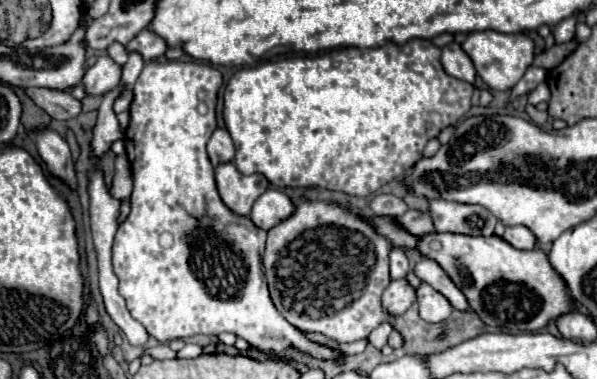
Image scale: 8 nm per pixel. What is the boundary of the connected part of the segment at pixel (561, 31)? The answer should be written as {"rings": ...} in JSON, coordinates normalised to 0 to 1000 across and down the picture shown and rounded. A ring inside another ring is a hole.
{"rings":[[[948,47],[948,53],[941,53],[941,58],[928,74],[928,100],[931,100],[935,116],[955,111],[955,106],[961,100],[961,90],[965,90],[965,69],[961,69],[961,63],[965,63],[965,58],[955,58],[955,47]]]}

